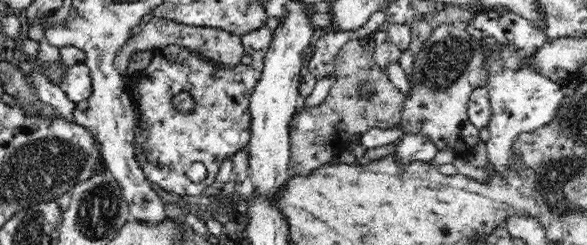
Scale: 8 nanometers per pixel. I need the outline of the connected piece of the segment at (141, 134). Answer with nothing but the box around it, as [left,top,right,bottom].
[132,24,270,195]

